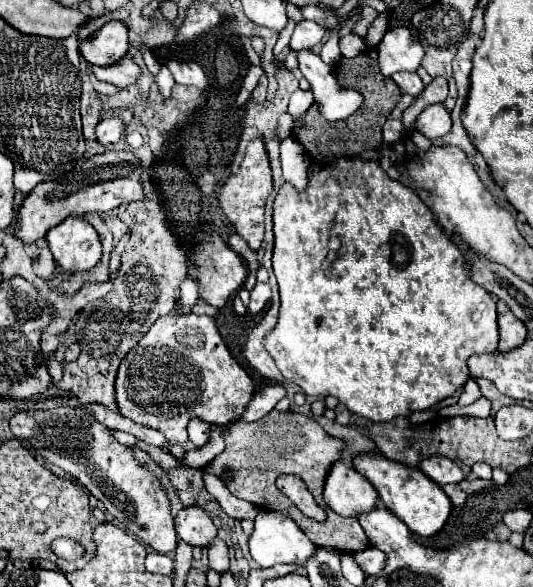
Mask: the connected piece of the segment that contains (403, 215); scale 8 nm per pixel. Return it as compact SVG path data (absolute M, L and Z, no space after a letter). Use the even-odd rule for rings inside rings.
M340 158L336 164L326 166L322 172L310 176L310 184L304 192L298 192L292 184L284 184L274 198L274 274L280 288L280 316L274 326L264 336L264 348L274 358L284 380L294 382L302 388L306 396L334 396L350 412L364 416L372 422L388 422L396 416L408 416L408 412L428 410L440 400L452 396L458 388L466 384L468 358L478 352L498 350L498 324L496 324L496 302L490 294L474 284L464 268L464 256L454 242L438 228L432 212L422 204L422 200L406 186L390 180L386 172L376 162L364 162L360 158Z

